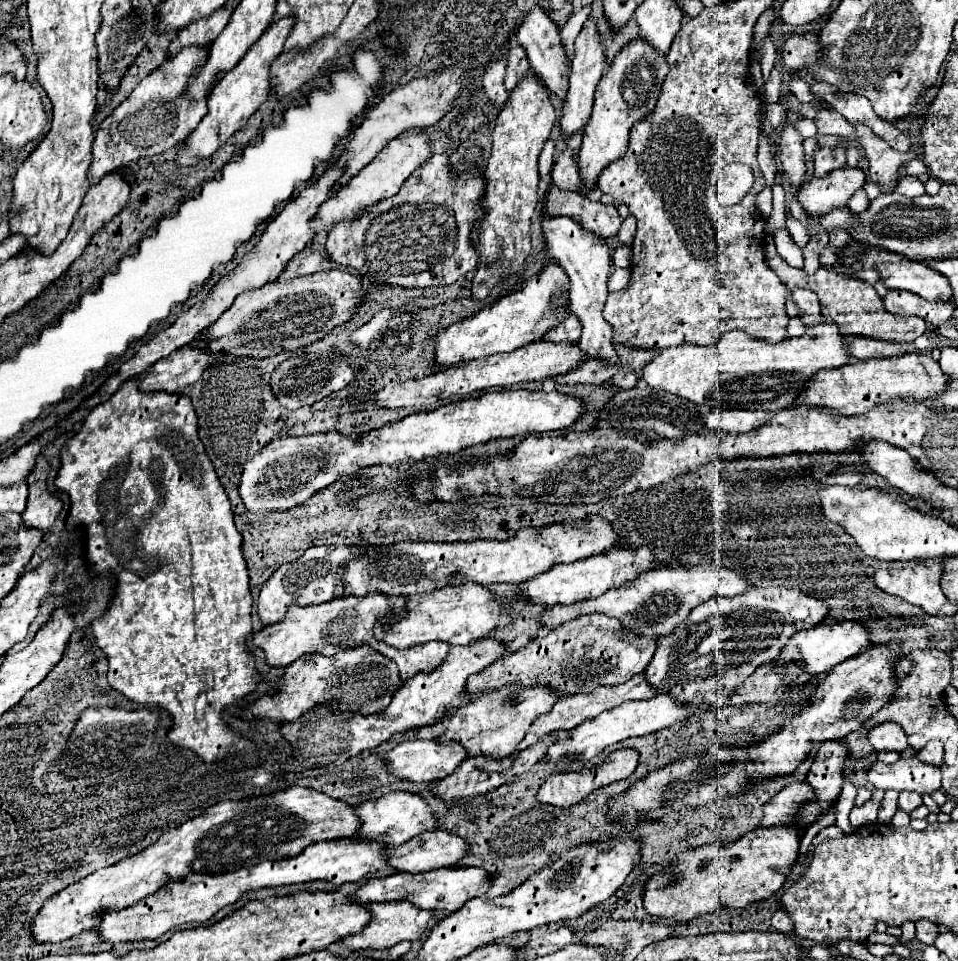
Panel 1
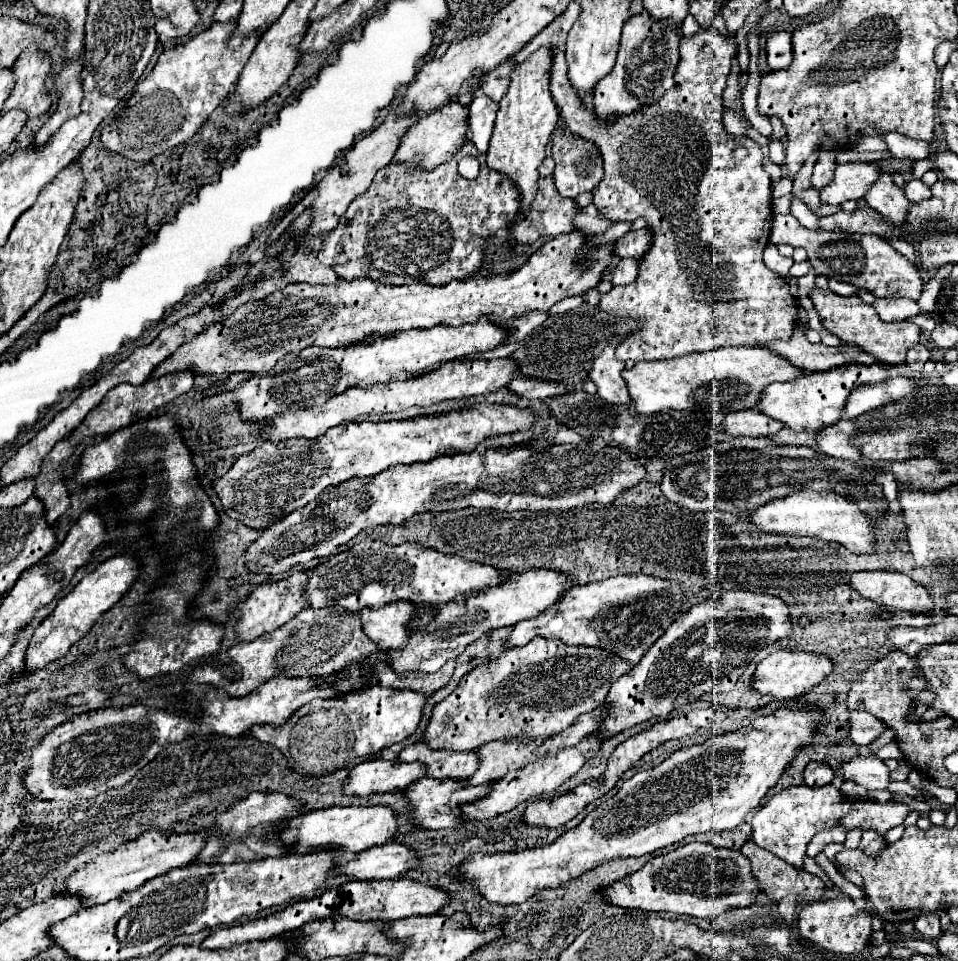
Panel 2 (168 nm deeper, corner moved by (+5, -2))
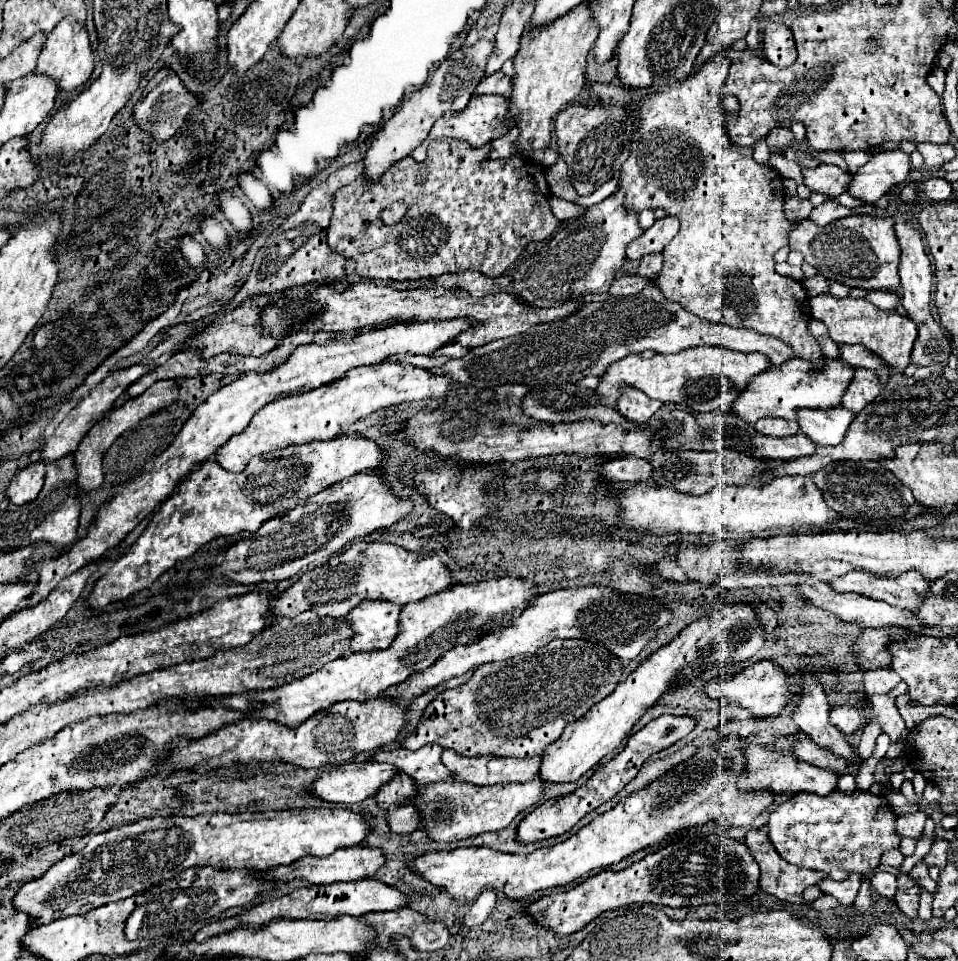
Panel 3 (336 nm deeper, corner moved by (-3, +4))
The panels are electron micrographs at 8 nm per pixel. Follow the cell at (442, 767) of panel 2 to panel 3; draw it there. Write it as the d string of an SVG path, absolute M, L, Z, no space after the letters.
M424 745L418 751L406 751L398 747L390 751L376 751L372 755L372 761L390 763L398 769L398 773L412 777L416 785L424 787L436 781L452 779L452 773L448 773L448 769L442 767L440 753L442 753L440 745Z

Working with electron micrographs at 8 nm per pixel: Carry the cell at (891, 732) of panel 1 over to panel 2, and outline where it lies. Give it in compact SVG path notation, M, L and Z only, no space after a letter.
M854 711L848 717L850 723L850 739L856 745L872 745L888 727L874 715L866 711Z

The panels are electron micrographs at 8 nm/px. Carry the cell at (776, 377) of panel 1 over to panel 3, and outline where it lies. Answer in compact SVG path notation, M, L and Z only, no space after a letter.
M690 347L676 355L654 355L650 359L628 355L606 369L606 373L600 377L596 393L600 395L602 405L616 409L618 397L614 397L614 389L634 387L646 393L650 399L680 403L690 407L690 411L708 413L718 411L724 405L732 405L746 389L748 381L768 367L770 361L762 353L738 353L726 347Z

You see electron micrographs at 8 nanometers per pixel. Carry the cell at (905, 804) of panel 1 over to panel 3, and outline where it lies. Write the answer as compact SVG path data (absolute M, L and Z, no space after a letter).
M834 789L826 797L796 793L770 813L768 835L788 863L822 871L834 881L844 881L852 873L864 875L876 869L886 851L900 847L900 837L894 831L896 817L885 803L883 796L862 790L846 795Z

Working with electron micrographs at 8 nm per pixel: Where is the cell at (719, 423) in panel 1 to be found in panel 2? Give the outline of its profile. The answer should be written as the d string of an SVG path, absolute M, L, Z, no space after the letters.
M746 409L728 413L724 417L724 431L732 437L748 435L748 437L768 437L778 433L784 427L782 421L770 419L768 415L762 415L758 409Z

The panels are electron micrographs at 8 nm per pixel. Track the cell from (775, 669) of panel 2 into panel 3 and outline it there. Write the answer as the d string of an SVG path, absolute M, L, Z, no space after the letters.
M756 661L750 667L744 667L742 671L734 675L722 675L706 683L704 693L708 699L716 699L722 705L732 703L742 709L748 709L756 719L766 719L766 717L776 717L786 703L792 697L792 677L786 675L780 667L776 667L772 661Z

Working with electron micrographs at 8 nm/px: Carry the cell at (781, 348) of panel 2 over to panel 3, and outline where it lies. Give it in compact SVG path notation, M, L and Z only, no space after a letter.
M648 281L648 285L630 297L610 297L598 303L586 303L578 313L564 321L546 325L532 325L518 337L492 341L484 347L470 349L460 359L450 359L442 367L428 369L434 375L444 375L458 385L474 385L492 389L504 383L522 385L558 385L562 381L580 381L586 375L600 377L608 365L630 355L654 349L658 353L678 353L698 345L722 345L740 353L764 353L772 365L782 365L792 359L792 349L774 337L758 335L752 329L734 329L724 323L702 321L682 305L666 301L662 289Z

